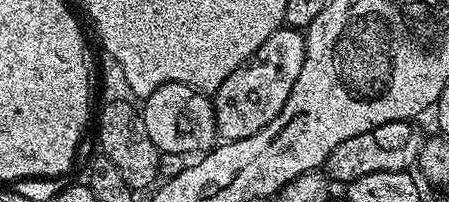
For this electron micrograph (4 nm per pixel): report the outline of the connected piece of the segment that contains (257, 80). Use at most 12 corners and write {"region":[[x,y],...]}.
{"region":[[283,28],[213,91],[219,139],[280,116],[306,36]]}

